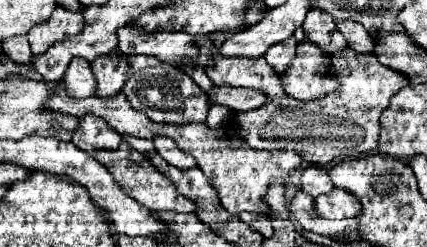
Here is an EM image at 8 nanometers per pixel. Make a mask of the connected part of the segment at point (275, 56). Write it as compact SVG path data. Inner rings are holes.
M287 38L287 42L279 42L275 46L271 46L271 50L267 50L267 64L279 74L283 76L285 70L289 68L291 60L295 58L295 50L297 50L297 42L295 38Z

